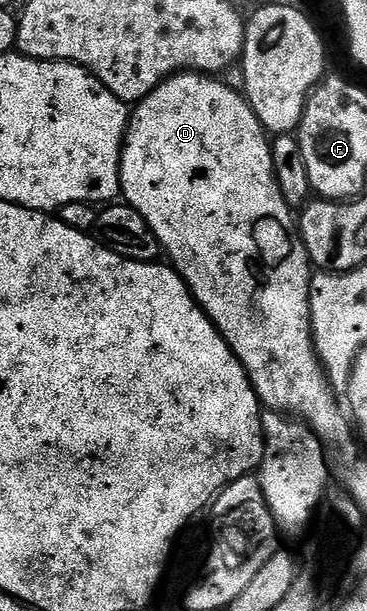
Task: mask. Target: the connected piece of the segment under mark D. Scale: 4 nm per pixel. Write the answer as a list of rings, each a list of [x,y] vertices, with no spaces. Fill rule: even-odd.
[[[178,73],[165,79],[146,99],[141,100],[132,108],[129,127],[125,130],[125,148],[121,150],[121,195],[124,202],[135,208],[143,217],[143,221],[147,221],[147,225],[151,225],[167,259],[169,255],[168,262],[173,270],[181,276],[181,280],[189,286],[193,300],[202,307],[205,316],[215,324],[217,332],[237,355],[238,361],[248,373],[251,385],[262,404],[270,412],[292,413],[294,416],[300,417],[322,444],[345,443],[349,439],[349,431],[351,435],[351,423],[343,407],[343,412],[341,412],[341,407],[337,404],[336,397],[333,396],[334,388],[331,386],[329,378],[325,376],[325,368],[317,358],[317,349],[313,346],[313,319],[309,316],[309,286],[314,272],[311,270],[305,242],[301,239],[298,220],[289,204],[286,203],[283,193],[279,189],[279,181],[275,177],[270,136],[261,126],[259,117],[255,117],[244,94],[240,90],[232,91],[227,84],[220,83],[221,81],[220,78],[212,75]]]

